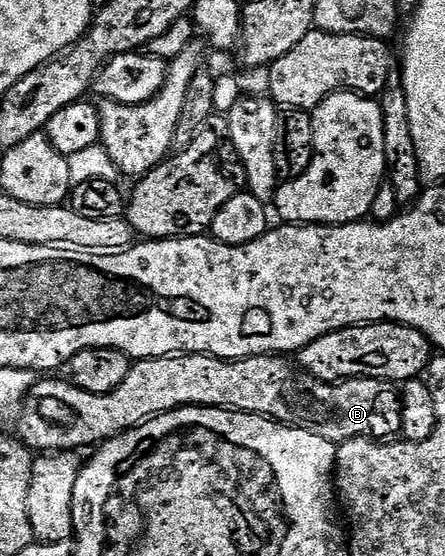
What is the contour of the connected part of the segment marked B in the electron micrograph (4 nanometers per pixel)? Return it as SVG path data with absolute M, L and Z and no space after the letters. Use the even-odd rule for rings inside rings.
M177 353L166 359L141 359L133 362L130 373L126 373L126 381L122 381L122 385L118 385L118 389L114 389L105 395L95 395L94 393L86 393L82 389L78 389L71 381L65 381L63 378L52 379L56 377L44 377L28 390L28 396L24 398L22 404L22 412L24 416L20 419L20 433L18 439L27 448L36 453L55 453L58 451L75 452L76 447L88 447L105 443L108 439L113 439L115 435L121 435L123 431L128 431L131 427L137 427L138 424L144 423L147 419L153 419L155 415L162 415L165 411L174 411L178 407L222 407L229 411L246 411L250 415L262 415L269 419L275 419L277 423L284 423L288 427L297 427L298 429L306 429L310 433L314 433L318 437L326 437L334 444L345 443L347 439L370 439L373 441L388 441L393 437L400 435L400 426L402 425L402 409L400 408L400 393L393 384L386 379L345 379L339 383L327 383L321 379L316 379L313 375L309 375L303 369L297 369L288 357L281 357L279 354L255 355L249 359L217 359L215 355L190 355L187 353Z

